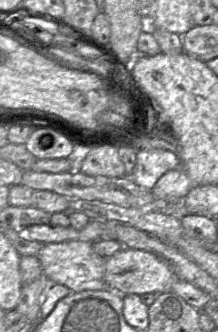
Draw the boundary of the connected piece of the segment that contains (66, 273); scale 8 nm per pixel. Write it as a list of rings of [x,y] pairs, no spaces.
[[[72,240],[44,244],[37,255],[42,264],[43,275],[56,283],[67,286],[72,292],[107,289],[104,278],[107,258],[98,255],[93,250],[92,243]]]

